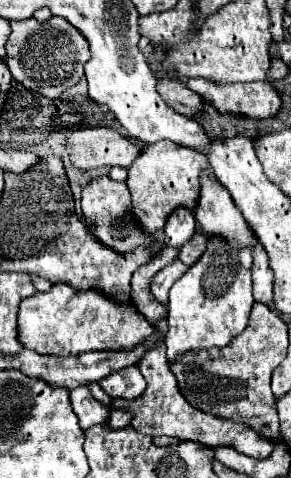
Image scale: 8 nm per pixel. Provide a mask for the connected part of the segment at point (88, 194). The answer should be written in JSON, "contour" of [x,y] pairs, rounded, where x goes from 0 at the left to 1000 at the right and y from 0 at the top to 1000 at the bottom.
{"contour":[[[337,370],[316,383],[302,383],[282,404],[289,471],[344,508],[364,508],[364,517],[392,521],[399,529],[447,529],[460,517],[515,517],[536,504],[536,496],[502,496],[474,479],[474,467],[447,446],[447,429],[454,421],[433,383],[385,379],[378,370]]]}

